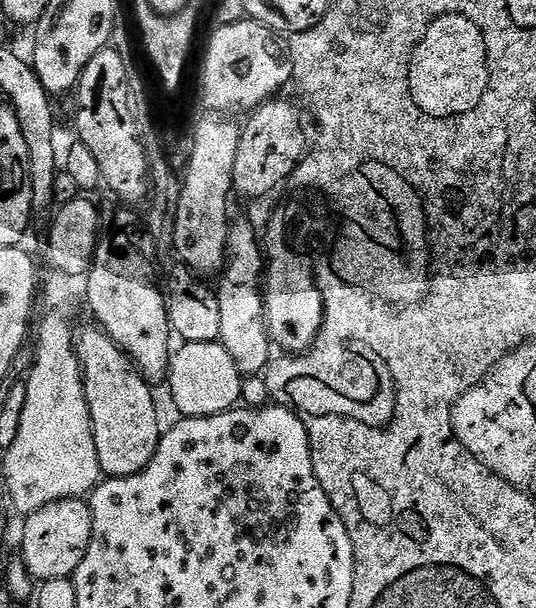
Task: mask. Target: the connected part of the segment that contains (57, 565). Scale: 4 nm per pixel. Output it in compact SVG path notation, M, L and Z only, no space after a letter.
M79 498L58 500L54 504L46 504L46 508L38 508L23 522L24 539L20 542L20 554L35 581L41 583L71 578L78 564L82 564L82 556L86 556L86 548L92 539L91 505Z

